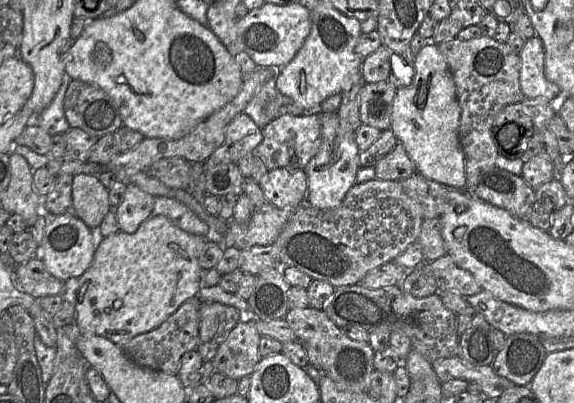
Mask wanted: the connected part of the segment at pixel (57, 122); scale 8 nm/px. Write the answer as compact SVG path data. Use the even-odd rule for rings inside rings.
M67 76L49 106L30 124L35 124L44 129L50 136L65 134L69 131L70 126L65 117L63 103L68 84L72 81Z

